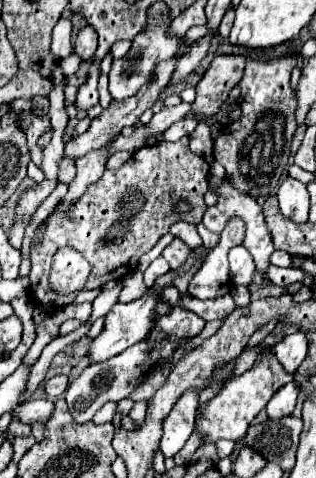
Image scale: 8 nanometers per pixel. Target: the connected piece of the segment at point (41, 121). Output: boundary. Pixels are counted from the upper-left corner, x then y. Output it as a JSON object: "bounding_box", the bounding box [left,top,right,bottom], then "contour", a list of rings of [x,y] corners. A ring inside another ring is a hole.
{"bounding_box":[22,112,52,168],"contour":[[[30,112],[30,114],[26,114],[26,116],[22,118],[22,130],[26,132],[28,148],[30,148],[30,152],[32,152],[32,160],[34,160],[34,164],[40,168],[42,150],[40,150],[40,146],[38,146],[38,138],[52,130],[50,118],[48,118],[48,116],[38,116],[38,114]]]}

